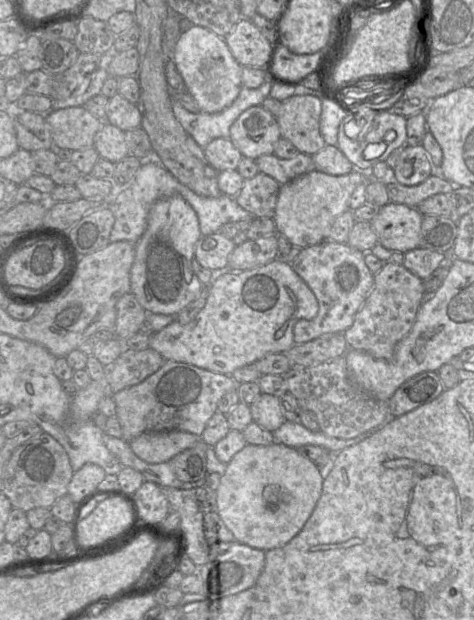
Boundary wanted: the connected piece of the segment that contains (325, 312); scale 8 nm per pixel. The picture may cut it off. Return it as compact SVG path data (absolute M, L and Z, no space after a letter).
M324 241L301 250L291 264L293 270L314 293L319 310L311 319L296 322L293 333L295 344L303 344L322 335L344 333L354 323L355 315L374 285L374 275L364 260L365 253L347 243Z

